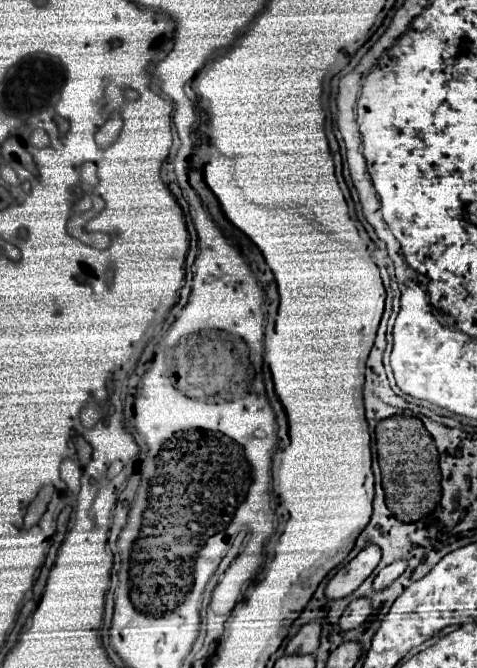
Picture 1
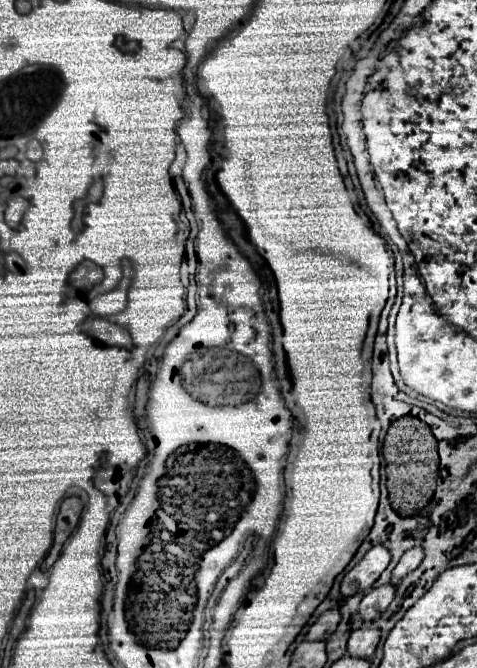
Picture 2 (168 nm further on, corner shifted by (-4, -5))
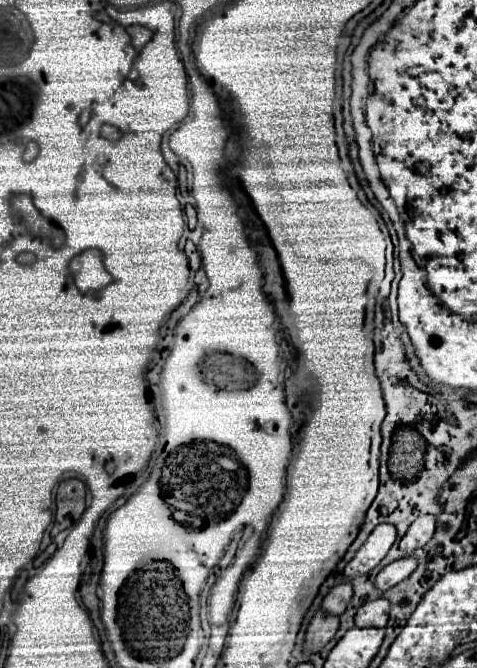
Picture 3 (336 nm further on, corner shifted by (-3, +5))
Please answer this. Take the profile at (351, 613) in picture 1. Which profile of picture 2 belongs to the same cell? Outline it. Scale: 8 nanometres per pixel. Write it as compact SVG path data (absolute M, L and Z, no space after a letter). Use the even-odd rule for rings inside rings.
M392 582L390 584L384 584L384 586L378 586L378 588L372 588L370 592L366 592L364 600L360 602L360 614L364 618L364 624L370 624L374 618L378 618L386 608L388 604L394 600L394 594L396 594L396 588ZM382 590L388 590L382 592Z

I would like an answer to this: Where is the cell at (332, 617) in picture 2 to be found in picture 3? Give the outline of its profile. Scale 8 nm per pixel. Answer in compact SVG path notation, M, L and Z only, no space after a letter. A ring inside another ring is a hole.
M343 580L341 584L337 584L325 598L323 598L323 604L321 608L329 614L343 614L349 600L353 596L353 588L351 588L351 582L349 580Z

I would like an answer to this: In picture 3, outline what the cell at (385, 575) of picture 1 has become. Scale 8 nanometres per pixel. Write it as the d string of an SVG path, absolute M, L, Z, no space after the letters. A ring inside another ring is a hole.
M421 516L421 518L417 518L409 526L407 534L401 538L399 550L403 554L407 554L407 556L413 554L415 550L419 550L433 536L433 532L435 532L435 516Z

